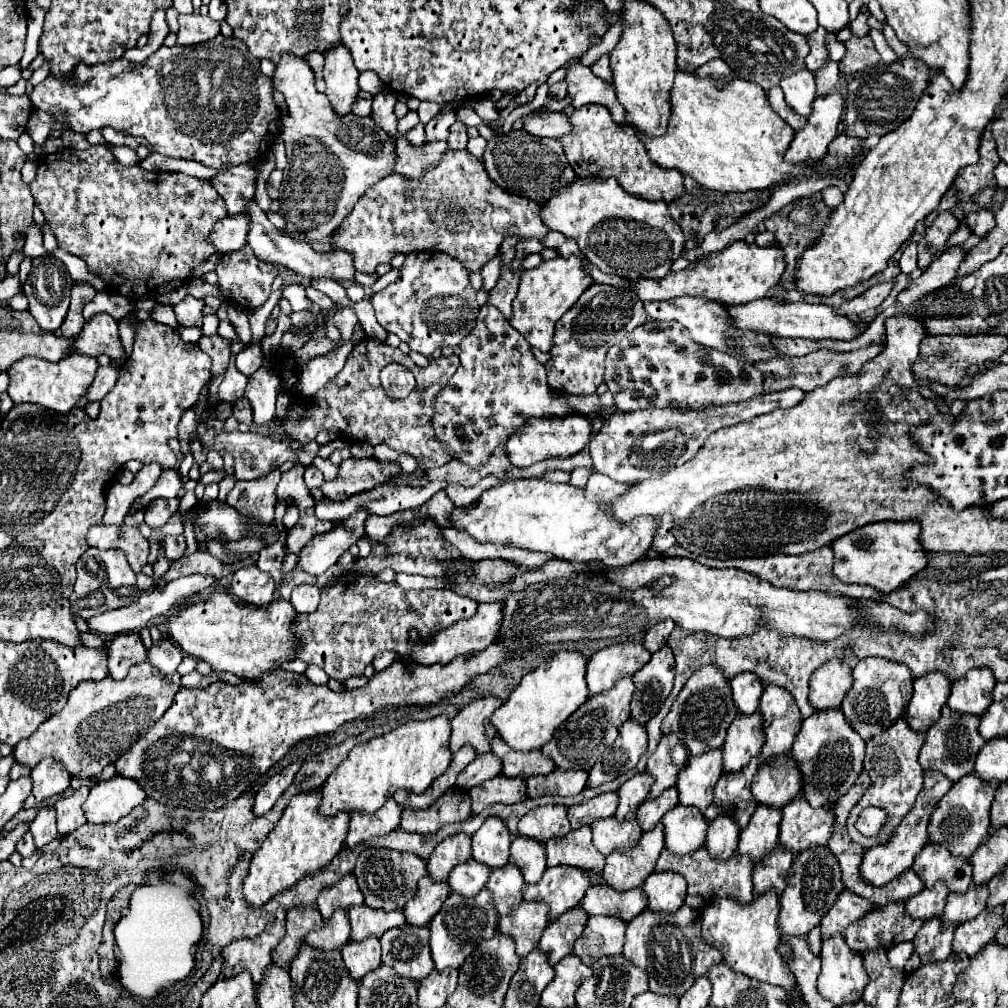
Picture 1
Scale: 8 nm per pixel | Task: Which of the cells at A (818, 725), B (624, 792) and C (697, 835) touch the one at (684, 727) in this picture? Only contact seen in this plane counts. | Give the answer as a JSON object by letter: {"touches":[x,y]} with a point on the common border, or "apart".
{"A":"apart","B":"apart","C":"apart"}

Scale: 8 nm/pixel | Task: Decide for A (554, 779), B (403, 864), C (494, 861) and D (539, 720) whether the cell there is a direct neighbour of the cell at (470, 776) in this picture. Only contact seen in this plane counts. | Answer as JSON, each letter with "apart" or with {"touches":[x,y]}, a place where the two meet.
{"A":"apart","B":"apart","C":"apart","D":"apart"}

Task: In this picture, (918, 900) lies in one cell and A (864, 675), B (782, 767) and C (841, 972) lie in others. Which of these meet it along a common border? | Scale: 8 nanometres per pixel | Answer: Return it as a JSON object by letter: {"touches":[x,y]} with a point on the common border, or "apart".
{"A":"apart","B":"apart","C":"apart"}

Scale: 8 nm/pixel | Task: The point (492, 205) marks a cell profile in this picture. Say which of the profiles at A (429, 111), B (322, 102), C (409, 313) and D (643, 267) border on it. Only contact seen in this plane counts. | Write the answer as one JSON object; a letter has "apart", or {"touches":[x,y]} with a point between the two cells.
{"A":"apart","B":{"touches":[357,203]},"C":{"touches":[442,252]},"D":{"touches":[541,218]}}

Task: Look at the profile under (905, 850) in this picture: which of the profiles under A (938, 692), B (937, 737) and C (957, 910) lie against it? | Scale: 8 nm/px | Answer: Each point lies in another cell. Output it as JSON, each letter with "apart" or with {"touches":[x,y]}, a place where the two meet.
{"A":"apart","B":{"touches":[941,774]},"C":"apart"}

